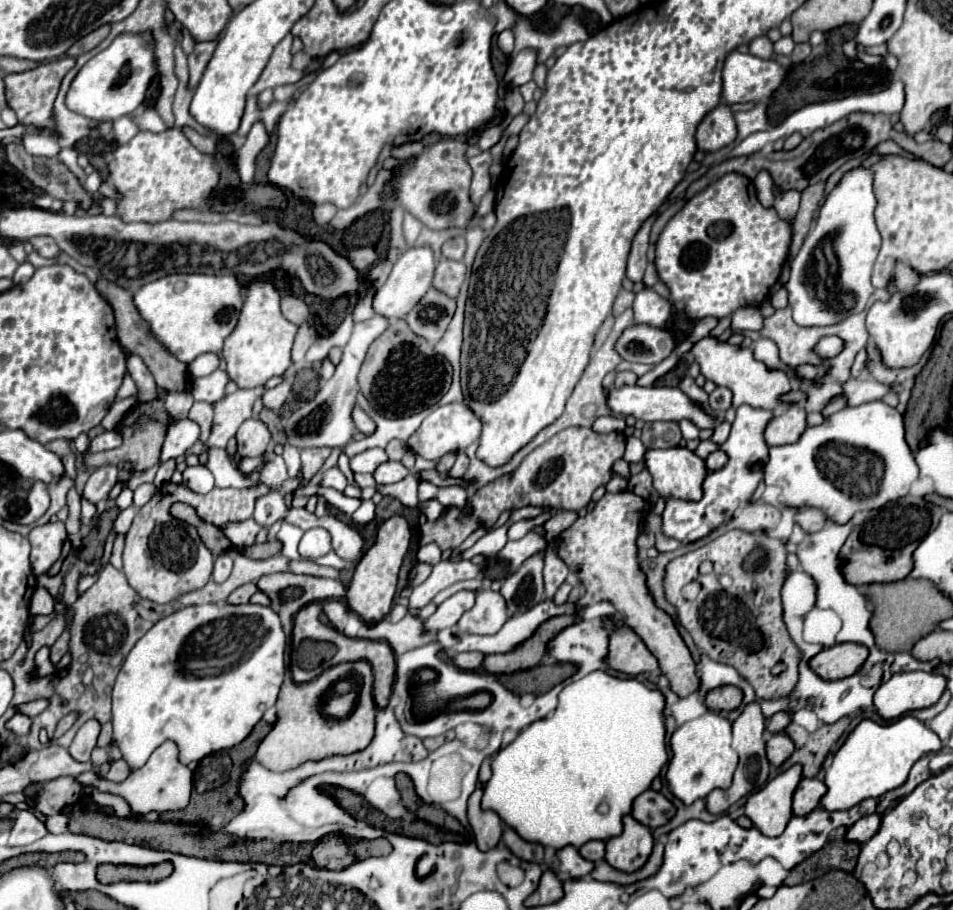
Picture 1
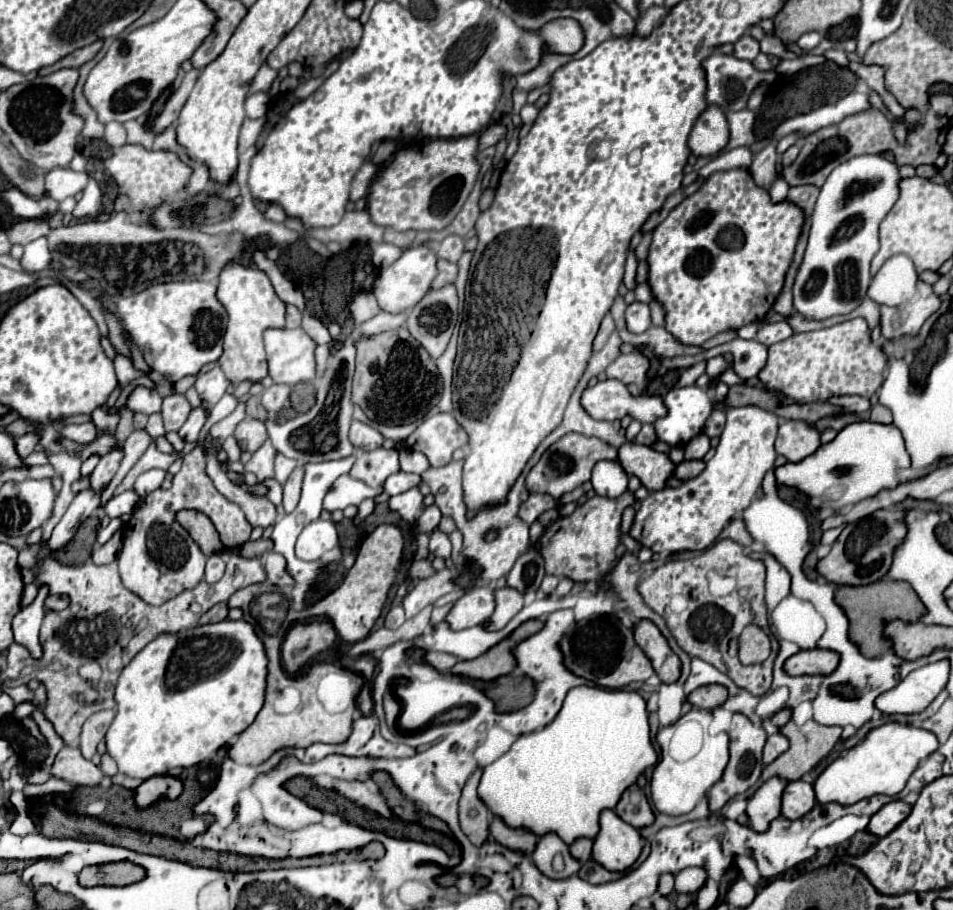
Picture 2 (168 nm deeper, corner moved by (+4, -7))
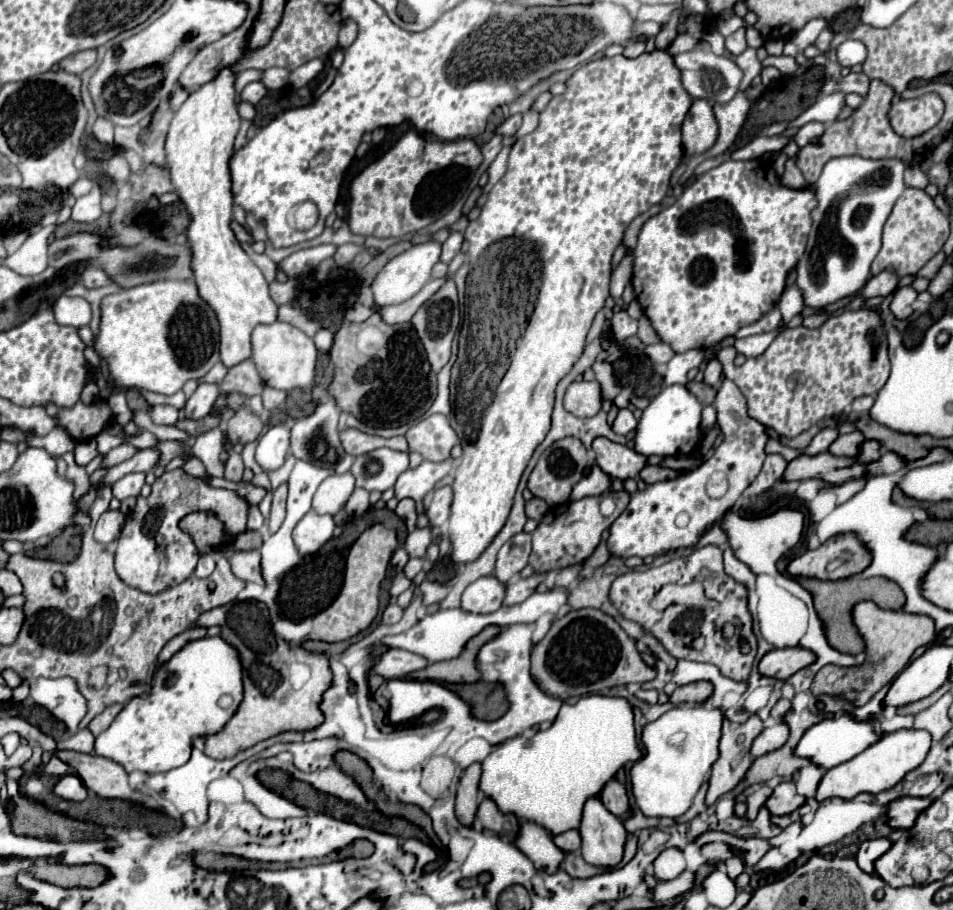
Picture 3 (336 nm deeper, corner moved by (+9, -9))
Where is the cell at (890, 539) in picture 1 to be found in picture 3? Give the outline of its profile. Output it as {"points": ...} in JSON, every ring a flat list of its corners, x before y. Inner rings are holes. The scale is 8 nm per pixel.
{"points":[[856,534,832,536,816,550,806,550,794,558,786,570,790,576,808,576,818,580,840,580,862,572,870,564,870,552]]}

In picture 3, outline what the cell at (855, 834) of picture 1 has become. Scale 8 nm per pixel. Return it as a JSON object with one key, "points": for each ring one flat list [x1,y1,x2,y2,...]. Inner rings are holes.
{"points":[[900,798,890,804,888,816,892,828,912,828,918,814,924,812,934,800,932,798]]}

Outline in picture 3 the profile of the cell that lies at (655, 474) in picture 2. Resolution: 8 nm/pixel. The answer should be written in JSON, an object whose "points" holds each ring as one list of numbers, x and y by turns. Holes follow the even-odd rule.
{"points":[[598,436,592,442,592,450,596,452,596,464,602,472,606,472,610,478,636,478,638,472,646,466,646,458,638,454,636,450,614,444,608,438]]}

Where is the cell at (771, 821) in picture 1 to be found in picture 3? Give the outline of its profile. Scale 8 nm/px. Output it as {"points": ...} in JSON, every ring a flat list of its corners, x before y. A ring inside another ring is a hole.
{"points":[[764,784,752,788,752,792,750,792,748,798,746,798,746,804,748,804,746,818,748,818,748,820,754,820,754,818,756,818,758,810,764,806,764,802,770,798,770,794,772,794,772,788,768,788,768,786,764,786]]}

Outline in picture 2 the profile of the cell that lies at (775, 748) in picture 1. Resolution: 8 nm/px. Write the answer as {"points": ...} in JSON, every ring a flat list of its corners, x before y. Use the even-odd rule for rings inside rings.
{"points":[[773,734,767,738,767,744,765,744,765,750,763,750,763,762,769,764,773,762,775,758,779,758,785,750,789,748,789,740,783,736,783,734]]}

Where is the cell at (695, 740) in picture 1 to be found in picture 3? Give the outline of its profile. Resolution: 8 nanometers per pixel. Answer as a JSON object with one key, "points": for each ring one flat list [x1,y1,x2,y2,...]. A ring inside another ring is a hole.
{"points":[[714,708,708,712,700,712,700,726,690,730,692,734,686,738,682,746,674,746,664,736,664,716,660,716,656,722,648,722,642,730,642,744,644,744,644,756,636,760,630,768,630,782,632,782,632,794,638,810,644,816,654,818,678,818,682,816,690,804,696,792,700,790,702,782,710,778,710,768,718,758,718,740,720,740,720,726,722,726,722,714]]}

